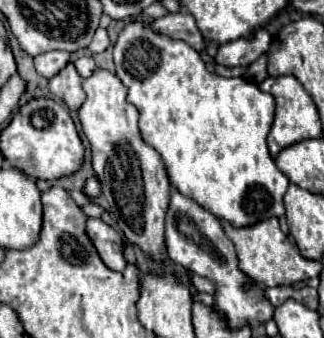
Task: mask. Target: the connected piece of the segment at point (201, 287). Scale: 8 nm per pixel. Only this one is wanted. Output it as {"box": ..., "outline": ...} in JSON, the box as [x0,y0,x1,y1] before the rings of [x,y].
{"box":[192,275,216,293],"outline":[[[192,275],[194,279],[192,279],[192,285],[200,291],[200,293],[214,293],[216,291],[216,283],[212,283],[212,281],[208,281],[208,279],[204,279],[204,277],[196,277],[196,275]]]}

